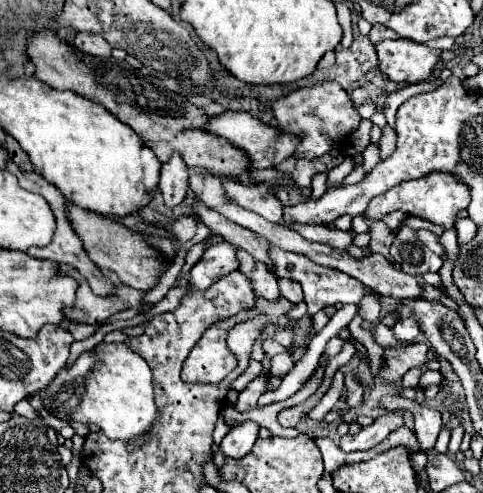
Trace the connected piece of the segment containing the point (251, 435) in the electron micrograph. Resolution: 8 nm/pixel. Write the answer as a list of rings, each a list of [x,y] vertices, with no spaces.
[[[256,422],[236,424],[219,444],[221,452],[234,459],[243,458],[248,454],[248,450],[252,450],[258,438],[258,430],[260,426]]]

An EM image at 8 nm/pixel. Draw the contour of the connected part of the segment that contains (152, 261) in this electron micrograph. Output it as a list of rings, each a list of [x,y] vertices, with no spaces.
[[[70,202],[66,204],[66,218],[70,220],[74,232],[80,236],[88,258],[98,266],[114,270],[118,274],[118,278],[122,280],[122,284],[148,292],[156,286],[158,278],[164,274],[164,270],[160,266],[160,254],[156,254],[156,250],[152,250],[148,246],[148,240],[144,238],[144,234],[134,232],[134,230],[126,228],[124,224],[104,218],[100,214],[78,208],[76,204],[70,204]]]

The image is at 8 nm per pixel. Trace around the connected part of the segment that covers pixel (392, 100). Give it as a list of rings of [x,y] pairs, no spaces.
[[[434,78],[434,80],[430,80],[430,82],[422,82],[422,84],[410,84],[410,86],[402,88],[402,90],[396,90],[396,92],[388,94],[388,98],[386,98],[386,102],[384,102],[384,116],[386,116],[388,124],[395,129],[396,110],[398,110],[398,106],[400,106],[402,102],[406,102],[408,98],[412,98],[412,96],[414,96],[414,94],[418,94],[418,92],[436,90],[440,84],[442,84],[442,82],[440,82],[438,78]]]

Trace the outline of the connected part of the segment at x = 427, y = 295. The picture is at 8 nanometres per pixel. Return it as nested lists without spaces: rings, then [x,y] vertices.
[[[418,275],[417,280],[424,288],[421,294],[422,299],[434,302],[441,302],[446,307],[456,311],[459,315],[461,315],[459,306],[450,297],[442,294],[442,291],[440,289],[425,283],[420,275]]]

